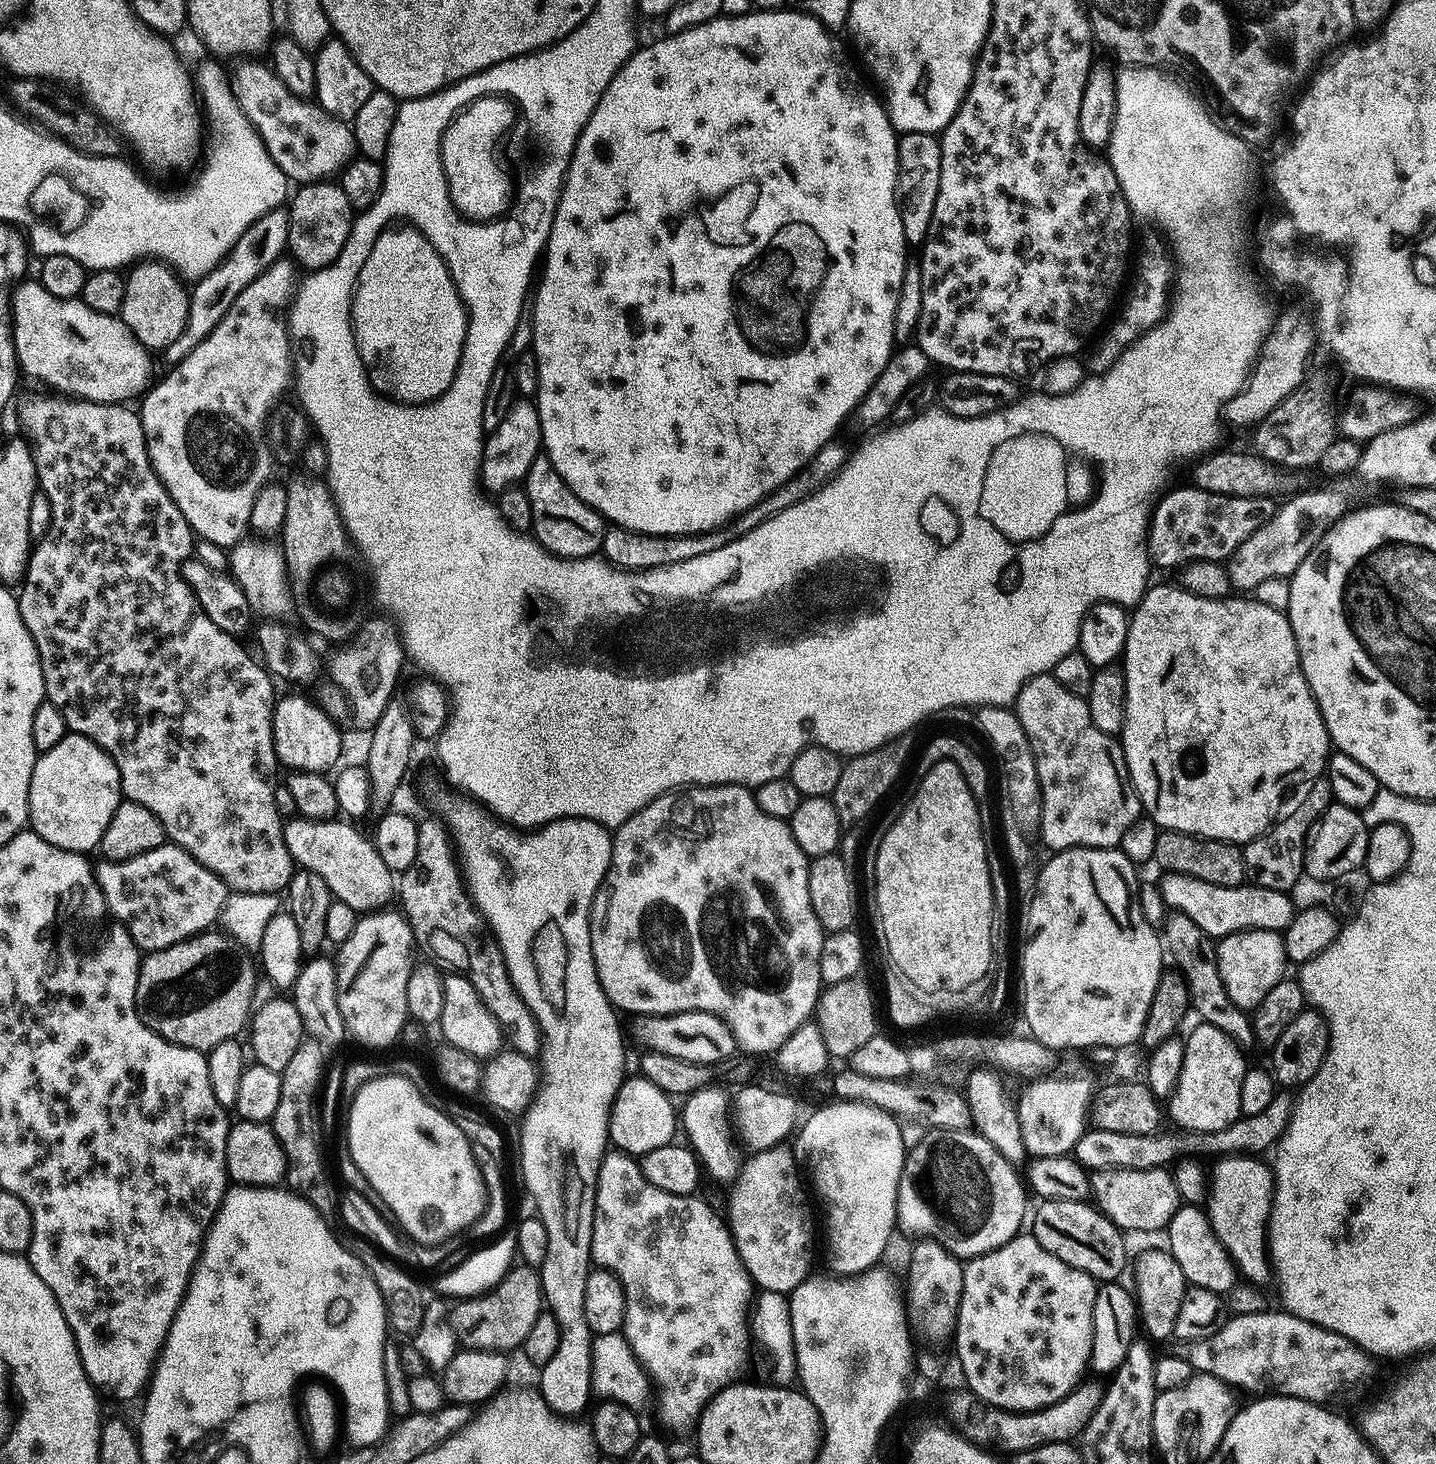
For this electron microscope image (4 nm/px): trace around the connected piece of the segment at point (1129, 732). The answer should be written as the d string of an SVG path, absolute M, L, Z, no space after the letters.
M1153 583L1151 587L1145 591L1139 604L1135 605L1134 611L1131 613L1128 622L1128 637L1126 638L1126 646L1122 657L1122 673L1125 680L1125 712L1124 727L1122 729L1122 747L1124 750L1124 761L1128 767L1128 776L1132 779L1132 787L1136 790L1136 795L1140 797L1140 803L1143 811L1152 817L1156 823L1156 827L1169 832L1190 832L1194 836L1203 836L1206 840L1225 840L1227 844L1246 845L1254 838L1258 838L1268 831L1278 820L1280 812L1280 792L1284 792L1288 788L1288 784L1292 784L1296 780L1296 776L1304 779L1304 782L1311 782L1325 771L1326 765L1330 759L1330 741L1328 731L1324 725L1324 719L1320 713L1318 702L1314 698L1314 694L1310 690L1310 686L1304 677L1304 671L1300 665L1300 655L1298 654L1298 646L1294 638L1294 630L1290 626L1287 615L1278 610L1270 610L1270 606L1262 606L1262 602L1258 602L1255 598L1248 600L1232 600L1233 598L1225 598L1223 600L1211 600L1210 598L1198 598L1194 594L1184 591L1179 586L1171 588L1168 584Z

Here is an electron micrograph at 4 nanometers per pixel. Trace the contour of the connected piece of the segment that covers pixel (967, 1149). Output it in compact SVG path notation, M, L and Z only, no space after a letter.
M929 1127L925 1131L924 1137L907 1149L904 1158L902 1174L896 1191L896 1228L899 1231L909 1232L912 1238L936 1240L953 1256L961 1258L971 1258L973 1256L981 1256L987 1252L994 1252L1006 1242L1010 1242L1021 1231L1020 1223L1024 1220L1024 1190L1026 1192L1026 1186L1022 1181L1021 1173L1019 1176L1016 1172L1019 1171L1014 1165L1006 1158L1002 1158L1002 1154L998 1154L998 1150L994 1150L992 1143L986 1137L981 1136L979 1132L975 1130L964 1131L962 1129Z

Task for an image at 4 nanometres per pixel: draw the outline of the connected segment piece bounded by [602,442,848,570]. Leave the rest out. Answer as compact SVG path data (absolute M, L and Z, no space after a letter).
M830 442L826 446L822 446L820 453L805 468L800 469L795 476L791 476L781 488L775 488L773 492L769 492L753 508L739 513L731 523L719 530L709 530L703 534L689 534L687 536L650 536L633 532L627 528L612 526L604 533L603 555L617 567L639 570L660 567L663 564L673 564L686 558L694 558L698 554L708 554L710 550L718 550L718 546L726 546L731 540L736 540L742 534L754 530L754 526L758 526L766 518L772 518L776 513L781 513L786 506L804 500L810 493L816 492L821 485L835 476L848 456L847 450L845 451L842 445L836 443Z

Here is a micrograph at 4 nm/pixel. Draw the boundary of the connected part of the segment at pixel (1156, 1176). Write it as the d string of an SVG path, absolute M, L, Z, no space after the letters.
M1167 1167L1102 1168L1090 1176L1090 1188L1103 1212L1117 1228L1128 1232L1156 1232L1167 1229L1182 1206L1175 1175Z

